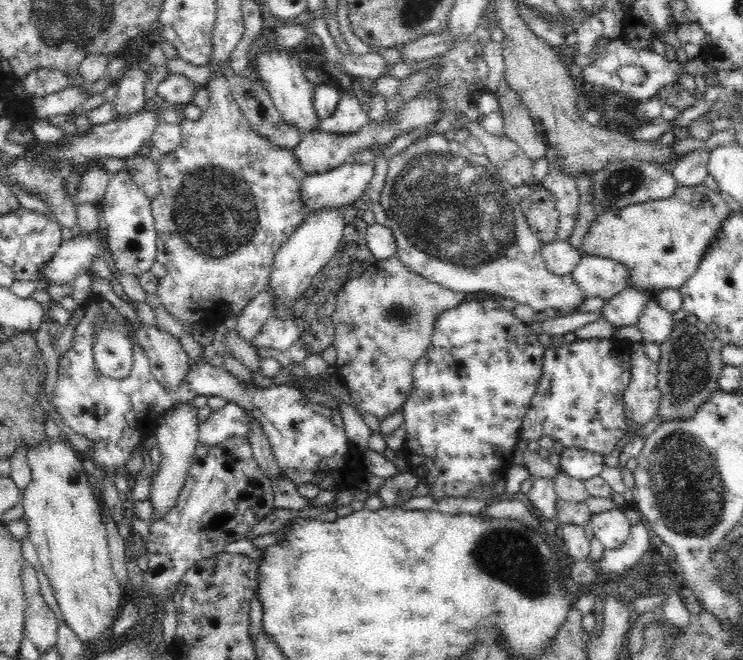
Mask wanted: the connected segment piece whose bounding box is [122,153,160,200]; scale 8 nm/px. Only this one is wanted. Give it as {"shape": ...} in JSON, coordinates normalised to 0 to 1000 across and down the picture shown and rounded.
{"shape":[[[186,232],[164,241],[167,253],[178,259],[178,273],[201,303],[215,294],[215,274],[211,248],[205,238],[188,236]]]}

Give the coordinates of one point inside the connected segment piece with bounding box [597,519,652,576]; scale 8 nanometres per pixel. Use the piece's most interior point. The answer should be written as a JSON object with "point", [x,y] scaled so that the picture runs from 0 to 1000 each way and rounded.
{"point":[833,848]}

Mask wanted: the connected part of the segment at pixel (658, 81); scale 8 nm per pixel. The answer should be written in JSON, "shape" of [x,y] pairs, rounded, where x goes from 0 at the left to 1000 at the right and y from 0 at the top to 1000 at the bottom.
{"shape":[[[829,58],[816,67],[814,74],[805,83],[805,88],[791,100],[779,103],[777,120],[781,126],[799,129],[799,135],[812,138],[814,133],[824,133],[853,153],[875,152],[888,133],[899,127],[910,127],[915,111],[926,111],[931,115],[943,112],[946,118],[957,111],[957,98],[946,89],[946,83],[933,80],[933,85],[921,95],[908,91],[899,91],[879,76],[853,74],[843,59]]]}

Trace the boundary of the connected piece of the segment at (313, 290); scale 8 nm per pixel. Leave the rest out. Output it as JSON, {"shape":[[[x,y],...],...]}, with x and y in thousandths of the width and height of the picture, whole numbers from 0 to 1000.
{"shape":[[[479,329],[472,341],[464,342],[460,364],[458,364],[450,388],[423,417],[417,436],[396,458],[393,485],[401,494],[402,512],[409,517],[415,538],[425,535],[432,539],[439,527],[448,523],[452,498],[447,489],[447,476],[452,470],[455,455],[452,448],[455,448],[459,433],[485,418],[499,400],[507,395],[493,371],[491,361],[495,344],[497,341],[487,329]]]}

